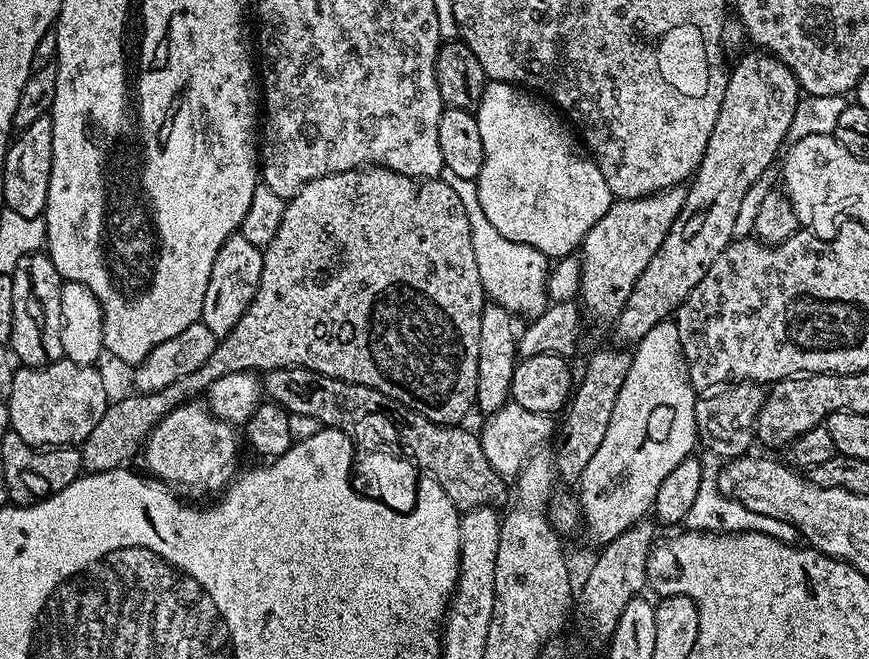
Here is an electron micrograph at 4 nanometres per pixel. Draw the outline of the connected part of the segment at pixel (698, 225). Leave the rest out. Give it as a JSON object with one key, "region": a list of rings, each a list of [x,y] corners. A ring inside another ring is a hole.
{"region":[[[751,51],[746,53],[736,65],[734,63],[731,65],[726,94],[722,98],[722,110],[718,110],[718,122],[714,122],[710,142],[706,142],[706,154],[702,154],[702,162],[696,167],[687,185],[682,210],[678,218],[674,218],[668,237],[662,242],[658,254],[654,254],[654,258],[650,260],[650,266],[646,266],[646,270],[638,278],[636,289],[630,294],[626,306],[614,321],[616,336],[624,343],[621,345],[635,345],[646,334],[650,334],[652,327],[658,322],[669,319],[690,294],[690,290],[694,290],[694,286],[698,286],[698,282],[706,278],[706,270],[710,270],[714,258],[718,258],[718,254],[722,254],[722,250],[726,250],[726,246],[732,243],[737,235],[736,222],[741,219],[739,210],[742,198],[754,182],[758,182],[760,177],[768,172],[767,168],[775,160],[777,163],[785,147],[790,122],[794,122],[794,110],[802,98],[800,83],[794,78],[790,66],[783,64],[771,52]]]}

